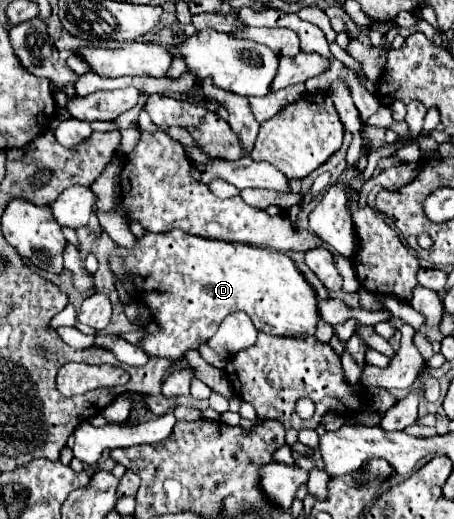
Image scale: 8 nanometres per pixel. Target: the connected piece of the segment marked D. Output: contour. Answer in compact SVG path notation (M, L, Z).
M172 229L166 233L144 231L136 247L116 247L110 255L110 269L116 277L130 279L134 285L134 299L148 305L152 321L160 327L158 333L146 333L140 341L142 351L148 357L182 357L186 351L198 349L206 343L222 323L222 319L234 311L244 311L254 327L274 337L308 337L314 335L320 321L316 309L314 289L298 273L292 259L284 253L276 253L264 247L248 247L244 243L224 243L216 239L200 239L198 235Z

